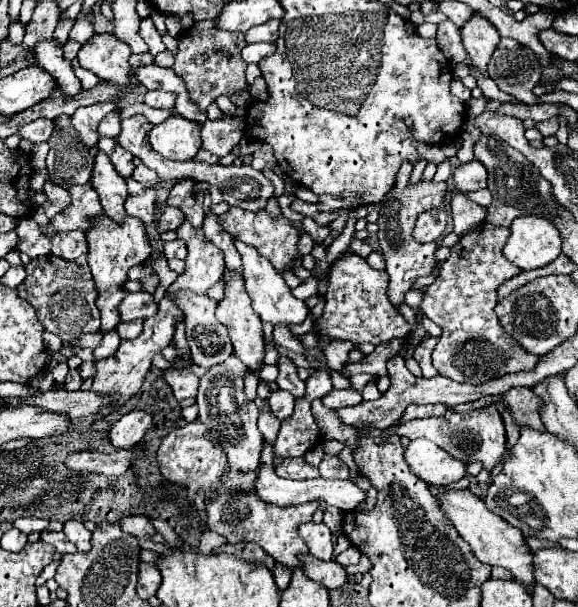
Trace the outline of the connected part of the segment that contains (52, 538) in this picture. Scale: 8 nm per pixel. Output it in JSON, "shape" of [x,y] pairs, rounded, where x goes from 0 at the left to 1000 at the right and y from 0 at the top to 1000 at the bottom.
{"shape":[[[76,873],[76,876],[73,876],[73,890],[83,893],[83,896],[90,896],[90,900],[93,900],[100,909],[107,909],[107,913],[131,909],[131,903],[114,890],[111,876],[83,876],[83,873]]]}

